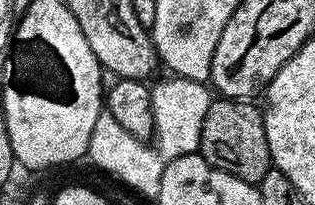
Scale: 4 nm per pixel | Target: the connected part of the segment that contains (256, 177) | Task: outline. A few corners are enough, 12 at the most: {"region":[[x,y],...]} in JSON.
{"region":[[223,96],[200,119],[198,152],[259,184],[273,169],[261,107]]}

